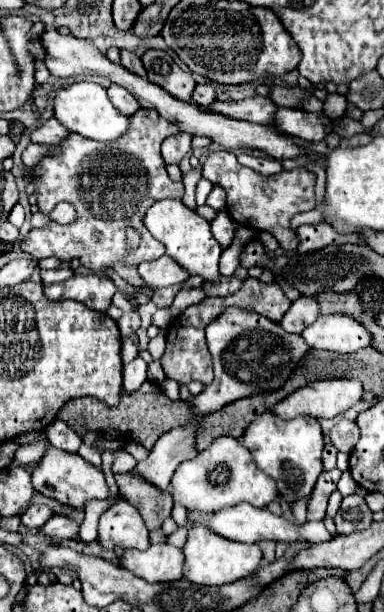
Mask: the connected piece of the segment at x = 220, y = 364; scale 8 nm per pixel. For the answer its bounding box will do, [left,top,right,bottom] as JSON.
[190,308,310,416]

